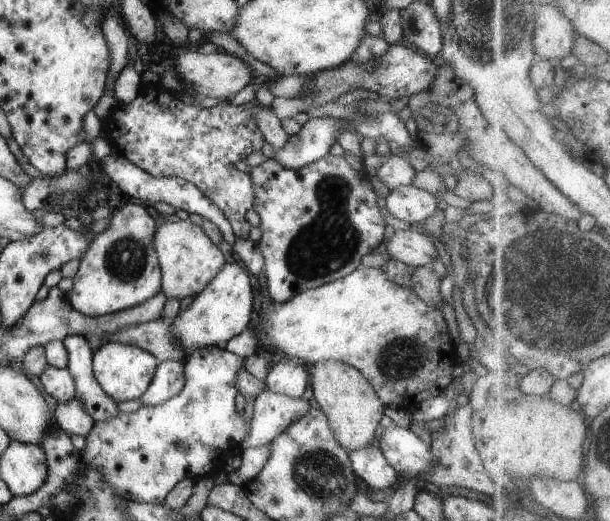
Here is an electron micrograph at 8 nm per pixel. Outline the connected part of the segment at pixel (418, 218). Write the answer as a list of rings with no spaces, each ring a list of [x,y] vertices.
[[[415,185],[398,186],[391,189],[385,198],[391,216],[409,224],[422,224],[437,208],[441,207],[438,198]]]

